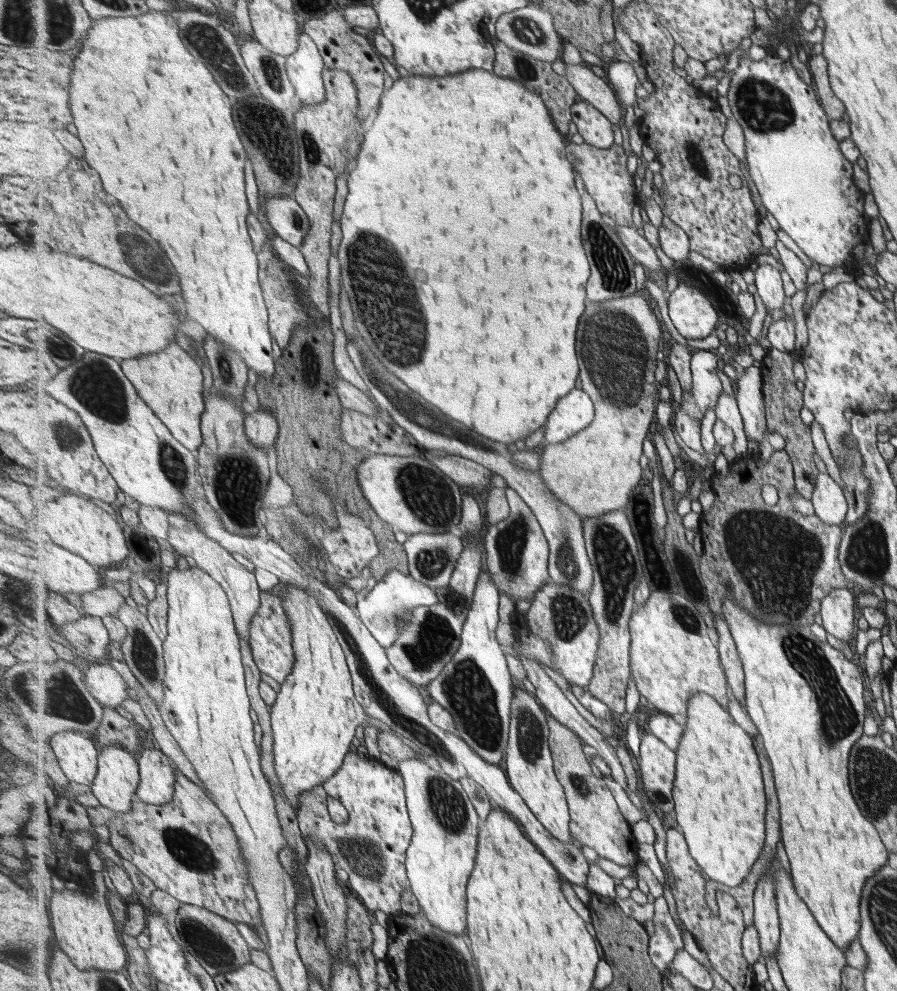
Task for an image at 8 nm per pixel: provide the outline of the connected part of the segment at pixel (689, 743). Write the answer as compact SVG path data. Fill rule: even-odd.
M700 692L689 701L686 731L677 752L673 797L676 820L683 830L690 853L711 881L730 887L741 886L758 863L767 841L767 793L754 738L714 696Z

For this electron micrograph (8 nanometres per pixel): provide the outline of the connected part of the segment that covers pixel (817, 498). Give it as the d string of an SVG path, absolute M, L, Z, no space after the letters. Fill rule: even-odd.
M829 474L818 476L812 501L816 510L816 515L826 521L827 524L842 526L846 523L849 503L844 493L843 487Z

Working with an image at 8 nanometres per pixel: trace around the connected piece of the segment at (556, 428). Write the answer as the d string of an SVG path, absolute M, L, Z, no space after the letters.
M575 388L557 402L544 428L543 442L559 444L578 435L594 422L596 408L589 393Z

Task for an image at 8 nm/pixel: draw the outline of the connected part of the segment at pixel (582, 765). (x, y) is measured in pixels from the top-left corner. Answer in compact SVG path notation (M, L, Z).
M546 713L550 723L550 749L554 757L554 767L558 779L566 789L567 802L571 812L571 834L580 846L590 847L603 858L611 860L621 867L634 868L637 862L639 848L629 822L621 814L613 792L607 782L597 772L583 750L584 741L567 725L559 722L551 713Z

